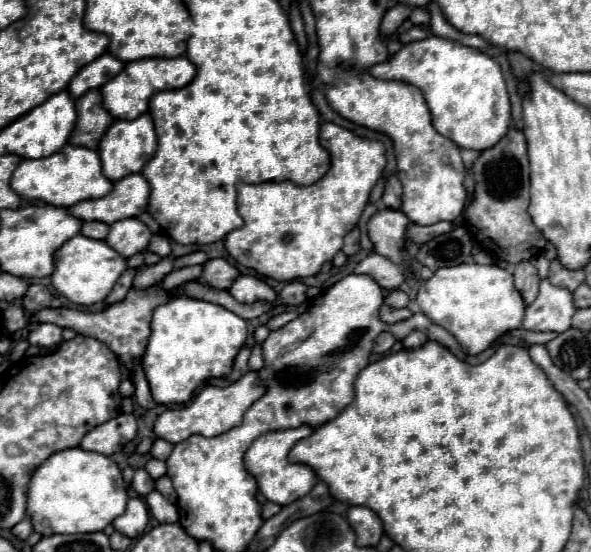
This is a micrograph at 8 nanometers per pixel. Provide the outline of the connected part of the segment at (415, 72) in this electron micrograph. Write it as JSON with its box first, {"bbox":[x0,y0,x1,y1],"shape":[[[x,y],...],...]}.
{"bbox":[367,36,511,150],"shape":[[[437,36],[403,46],[389,60],[367,70],[373,78],[407,82],[419,88],[431,110],[433,126],[459,148],[487,150],[507,134],[511,102],[501,66],[489,54]]]}

